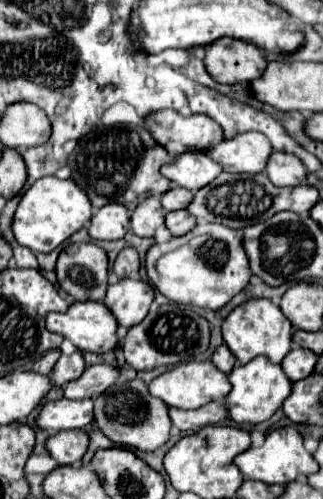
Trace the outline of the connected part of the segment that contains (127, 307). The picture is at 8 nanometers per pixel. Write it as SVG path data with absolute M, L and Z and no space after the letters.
M119 280L107 288L103 304L117 318L119 326L131 328L139 324L153 302L153 288L143 280Z

